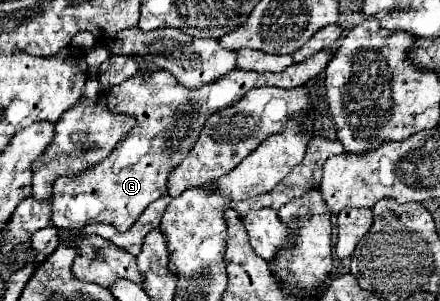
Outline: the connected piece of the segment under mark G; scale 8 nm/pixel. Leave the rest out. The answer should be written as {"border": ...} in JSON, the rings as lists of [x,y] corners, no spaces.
{"border":[[[319,51],[307,61],[295,63],[281,73],[257,73],[235,69],[213,83],[207,83],[201,89],[185,89],[169,75],[169,71],[155,71],[149,79],[141,79],[141,75],[133,75],[111,87],[105,93],[109,111],[117,111],[123,115],[135,117],[135,127],[129,131],[121,143],[109,153],[109,157],[97,167],[89,167],[81,175],[61,177],[53,183],[53,217],[51,223],[59,229],[81,229],[87,223],[103,221],[111,223],[117,229],[129,229],[139,215],[145,211],[149,203],[167,195],[167,175],[169,171],[183,161],[185,153],[195,143],[205,119],[225,107],[237,103],[249,89],[261,85],[273,85],[281,89],[301,87],[305,81],[317,77],[325,65],[329,63],[331,53]]]}

